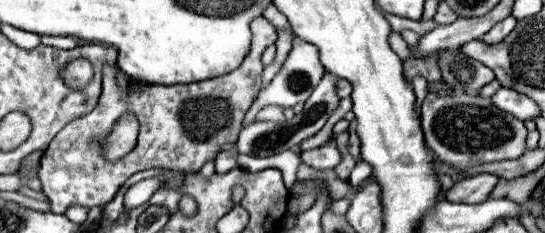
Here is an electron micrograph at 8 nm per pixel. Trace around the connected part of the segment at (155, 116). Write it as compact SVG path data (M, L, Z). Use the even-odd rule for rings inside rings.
M256 18L252 22L252 48L240 68L220 78L192 82L192 84L146 84L134 86L128 84L120 88L116 82L118 66L104 64L102 76L102 98L100 104L78 120L72 120L64 126L60 134L48 146L46 158L40 160L40 182L42 190L48 196L50 210L64 214L68 206L82 206L86 210L98 206L104 208L118 192L118 188L136 172L148 168L166 168L174 174L198 172L206 162L216 160L224 144L238 140L242 130L244 114L256 100L262 88L262 52L272 46L278 38L276 28L266 18ZM124 112L136 114L140 120L140 136L134 152L126 154L120 160L106 160L102 154L104 138L110 134L114 122L124 116Z

